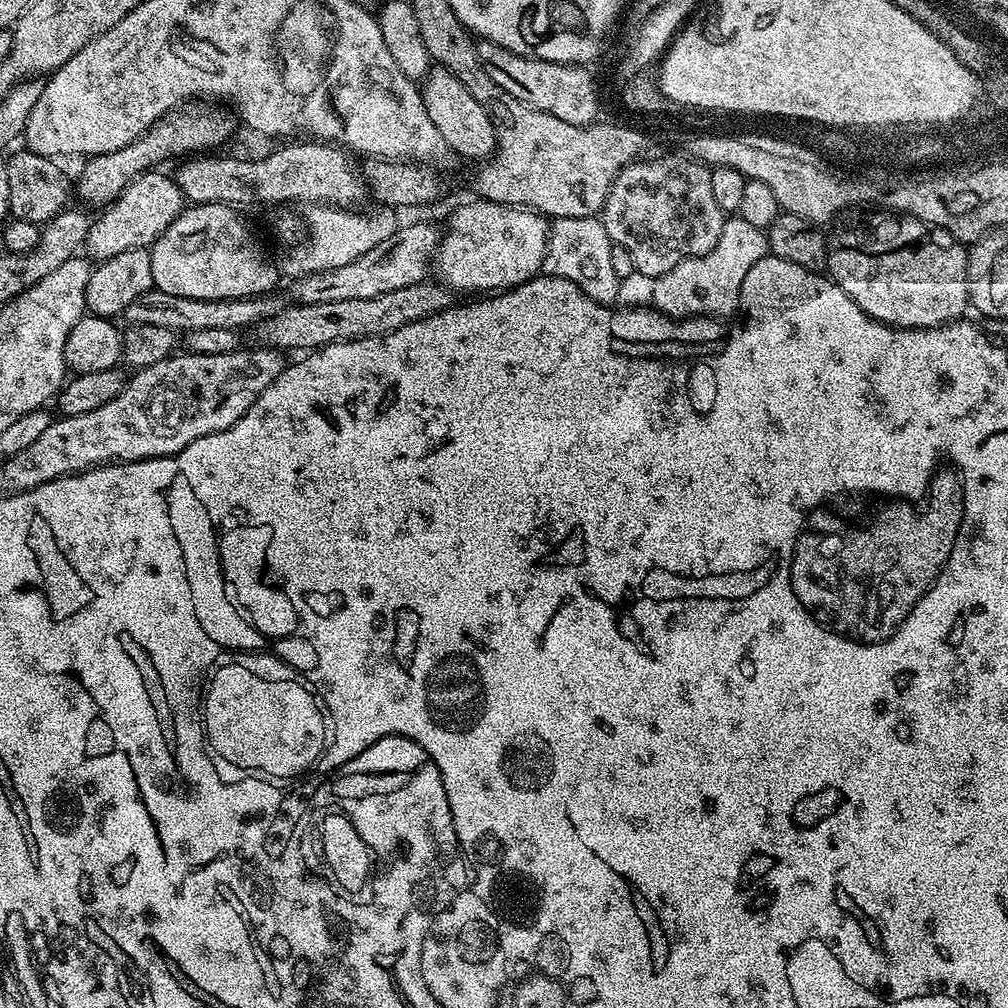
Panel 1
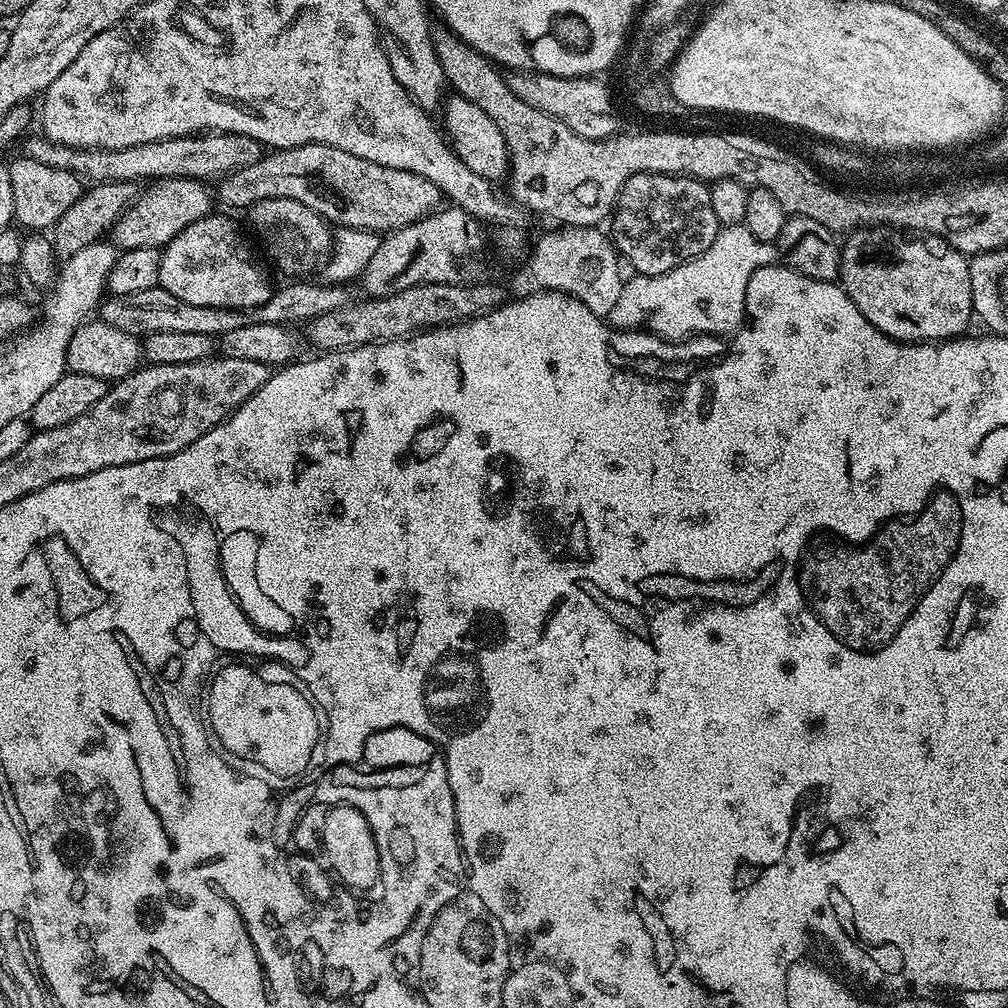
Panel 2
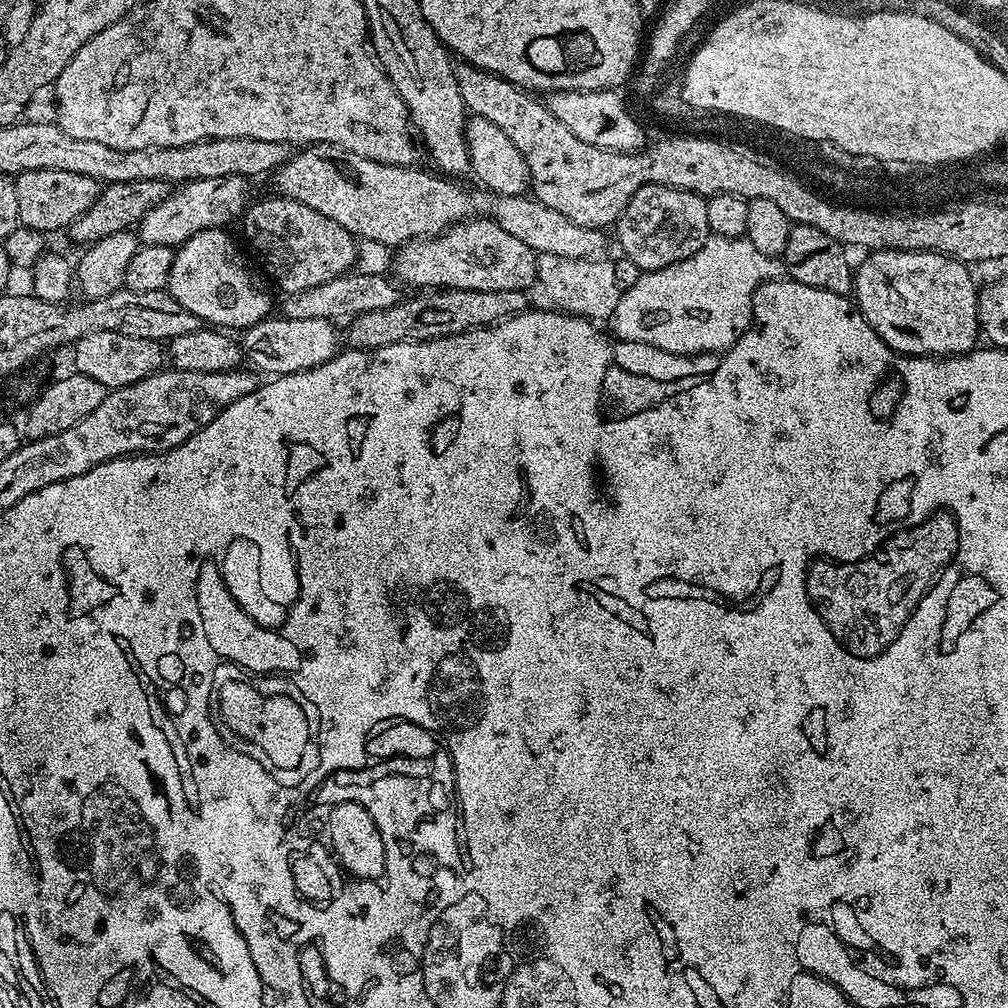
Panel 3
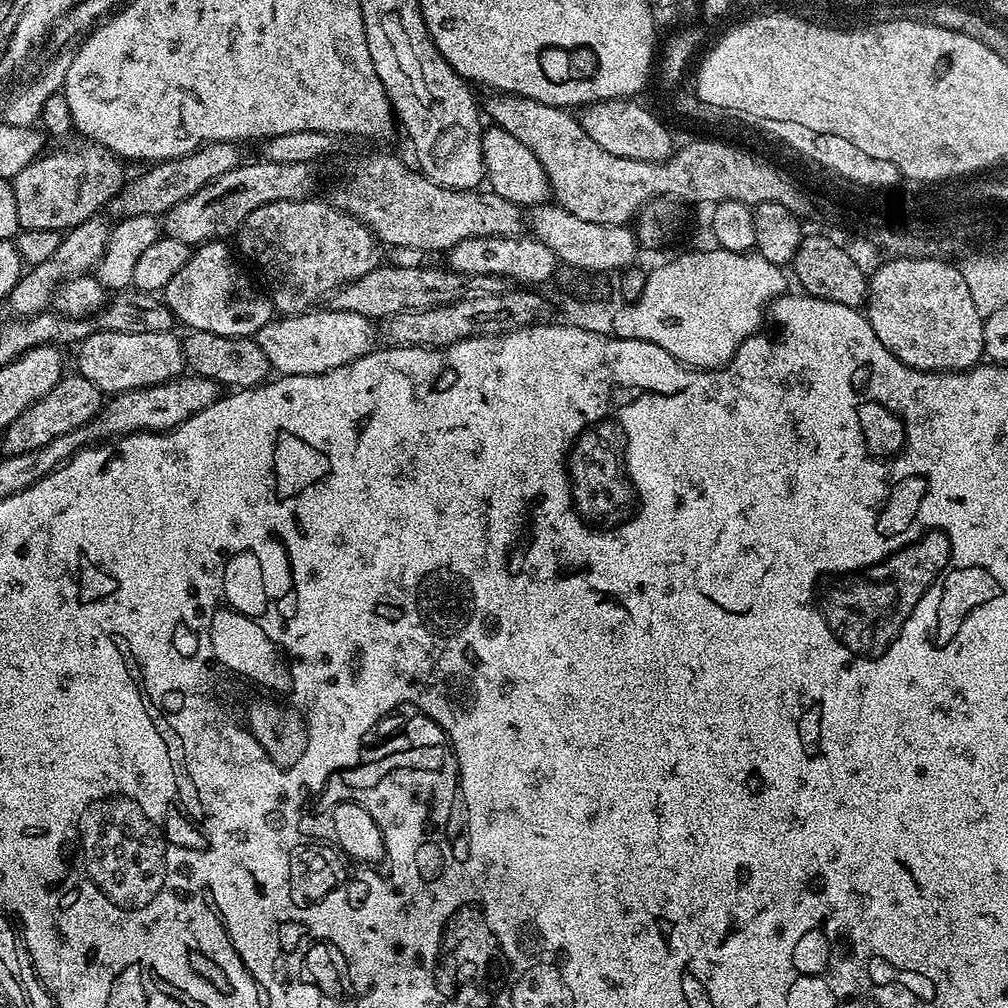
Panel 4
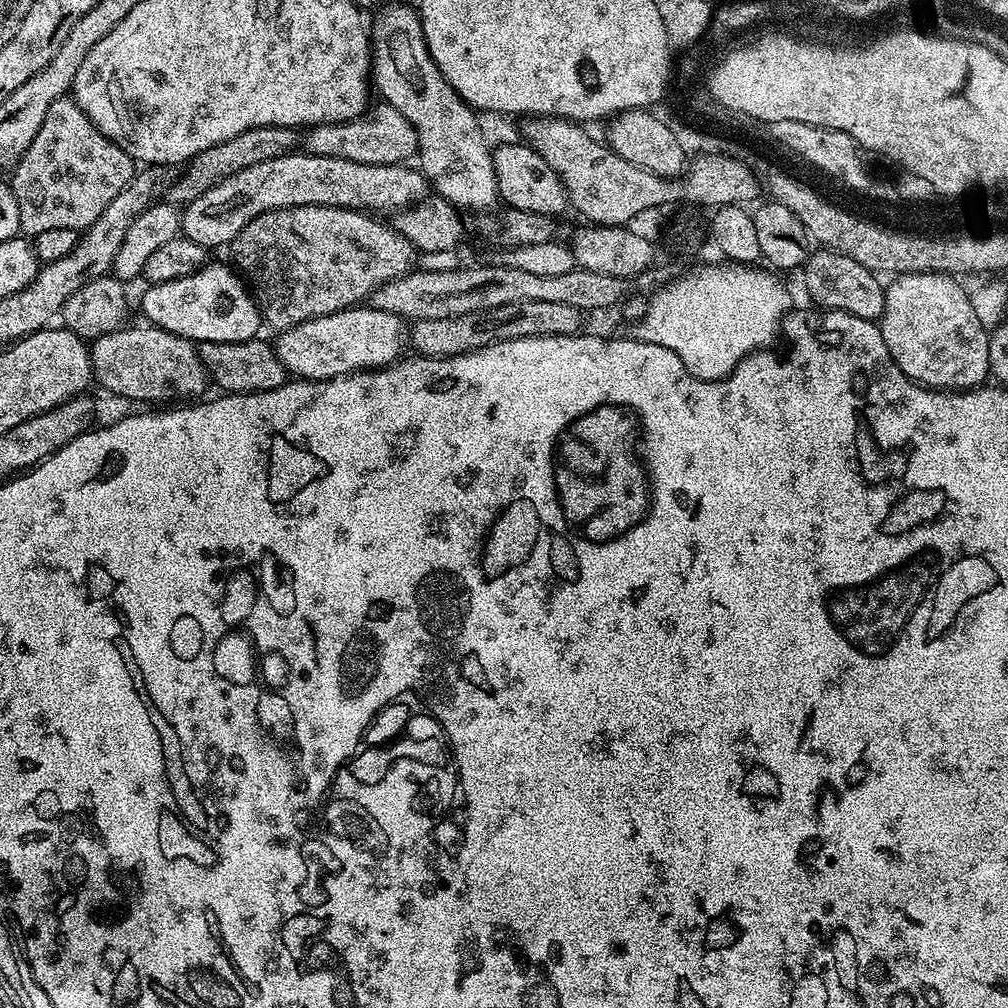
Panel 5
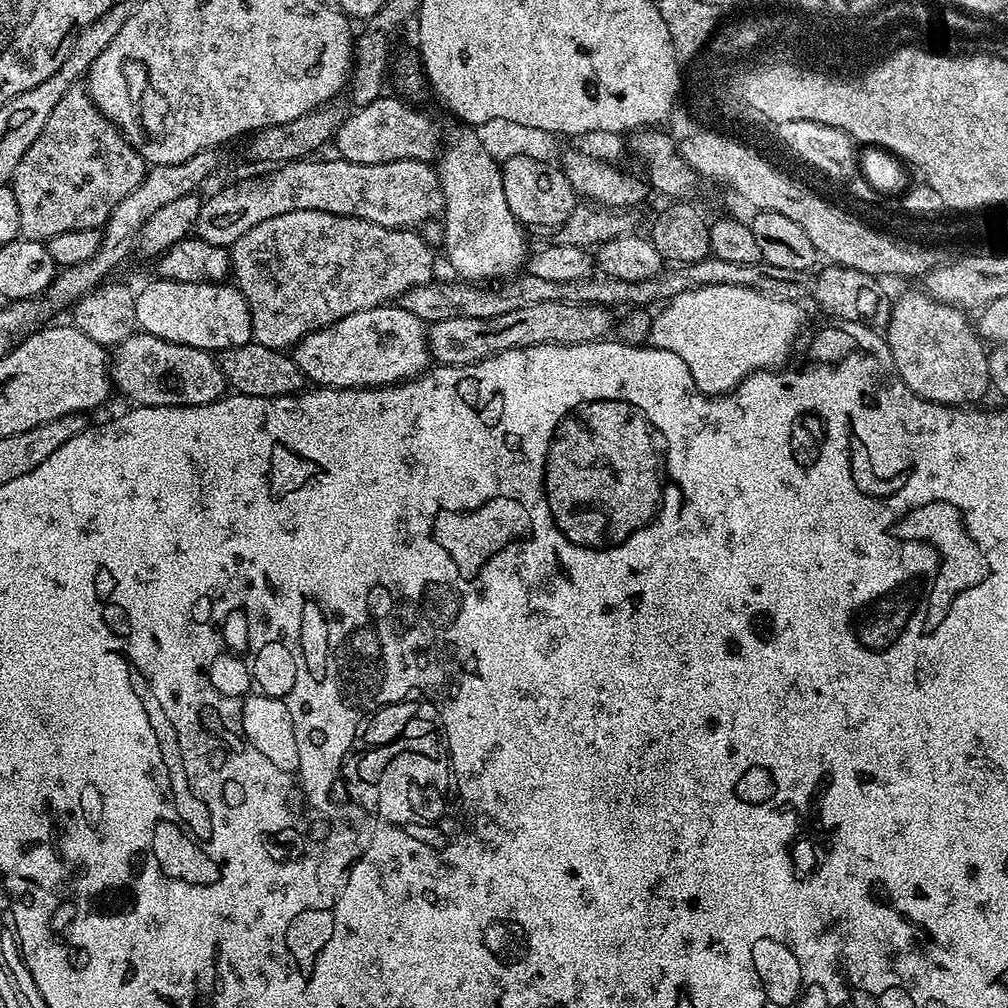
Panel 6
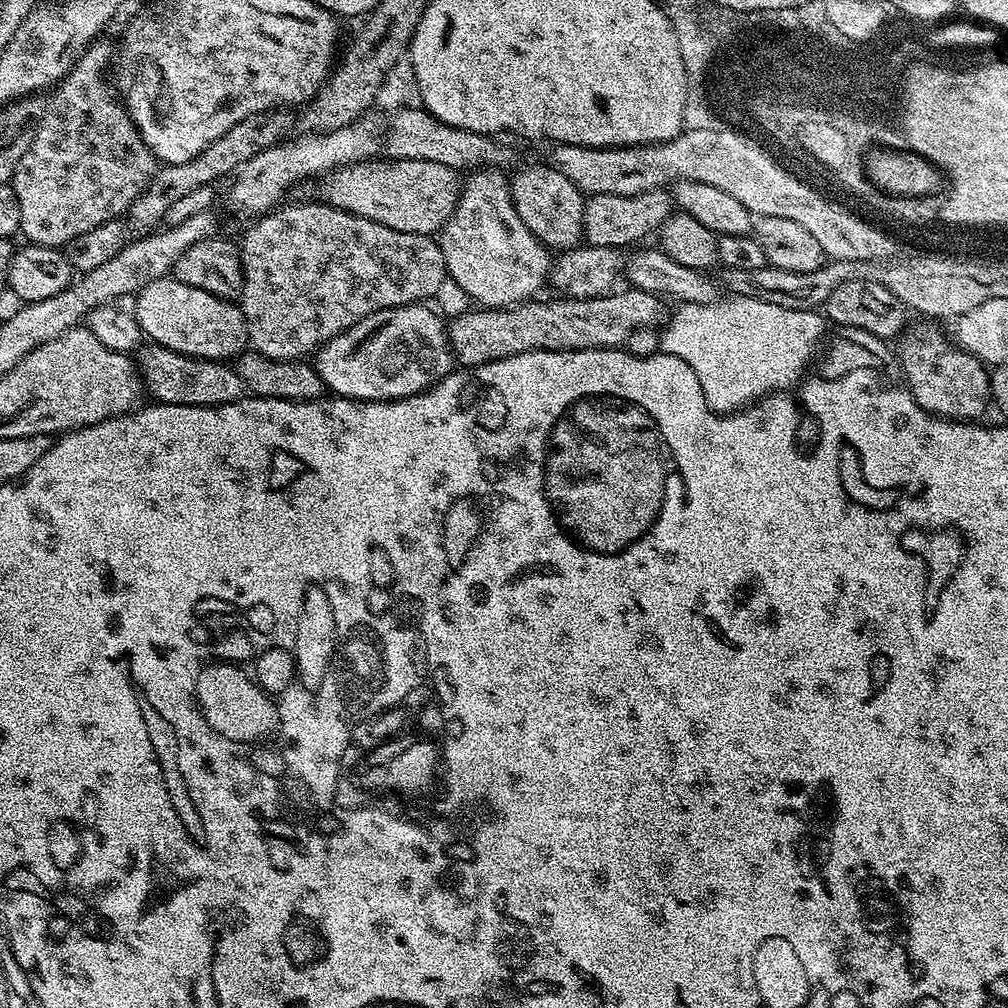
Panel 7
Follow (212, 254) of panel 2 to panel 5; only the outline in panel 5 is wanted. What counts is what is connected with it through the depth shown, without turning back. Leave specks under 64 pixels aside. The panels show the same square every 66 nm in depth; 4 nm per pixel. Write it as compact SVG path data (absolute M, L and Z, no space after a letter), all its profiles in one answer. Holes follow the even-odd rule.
M209 262L194 274L186 274L186 278L178 278L174 282L155 285L140 300L140 308L149 325L166 330L170 334L178 334L197 345L202 342L246 342L257 339L259 328L262 328L260 307L245 281L231 267Z

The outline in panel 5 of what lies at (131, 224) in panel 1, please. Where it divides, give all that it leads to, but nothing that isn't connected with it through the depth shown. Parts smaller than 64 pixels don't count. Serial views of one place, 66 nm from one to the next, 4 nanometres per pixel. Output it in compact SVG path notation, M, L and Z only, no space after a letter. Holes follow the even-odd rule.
M297 150L282 158L270 158L270 162L258 162L258 166L246 166L246 170L238 170L238 174L230 174L222 182L210 186L202 198L194 198L194 202L183 205L180 218L180 231L190 242L198 242L198 246L215 250L231 245L231 242L244 227L258 214L266 214L270 210L282 210L294 206L334 206L335 208L352 208L365 214L389 212L395 214L403 208L423 200L429 195L430 185L424 179L419 167L402 164L363 164L350 162L346 158L326 158L311 156L309 152Z

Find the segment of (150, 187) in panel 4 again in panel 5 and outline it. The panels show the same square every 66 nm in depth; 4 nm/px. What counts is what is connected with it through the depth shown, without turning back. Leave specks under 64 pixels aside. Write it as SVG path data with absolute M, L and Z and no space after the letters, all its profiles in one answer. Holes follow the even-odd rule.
M258 126L250 130L242 130L234 138L226 138L226 142L218 142L218 146L210 146L210 150L202 150L187 164L183 165L180 177L163 189L162 196L169 204L183 206L194 202L194 198L202 198L210 186L230 178L230 174L238 174L238 170L246 170L246 166L258 166L258 162L270 162L270 158L282 158L288 153L297 151L298 132L286 126Z

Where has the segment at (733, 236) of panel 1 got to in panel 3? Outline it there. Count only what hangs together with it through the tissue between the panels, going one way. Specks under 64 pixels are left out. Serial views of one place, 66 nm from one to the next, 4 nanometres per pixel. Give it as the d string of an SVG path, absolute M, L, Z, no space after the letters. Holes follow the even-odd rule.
M709 235L708 241L702 246L702 250L698 250L698 254L690 254L690 258L686 258L682 262L674 262L670 266L662 266L662 270L654 270L653 272L641 272L638 282L634 282L634 286L623 289L618 298L618 306L615 307L610 319L611 335L618 340L629 340L630 342L638 342L639 344L649 344L658 350L666 350L670 354L678 354L679 356L698 356L701 354L719 354L727 352L734 346L734 342L738 342L738 338L746 331L749 324L753 323L752 318L752 295L759 284L764 284L768 280L778 280L785 275L783 259L767 256L762 254L762 250L754 247L754 242L750 242L744 236L724 237L717 235Z

